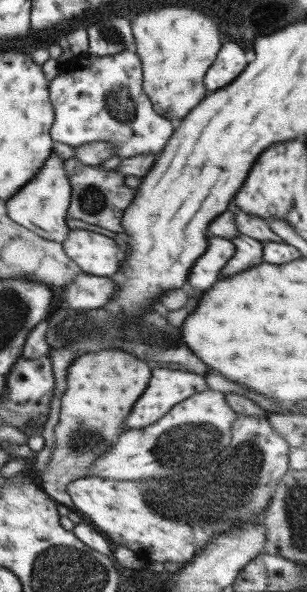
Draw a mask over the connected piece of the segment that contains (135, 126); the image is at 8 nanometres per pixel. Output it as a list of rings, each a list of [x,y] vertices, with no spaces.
[[[121,50],[119,53],[94,57],[79,55],[60,67],[59,73],[49,80],[49,101],[54,113],[49,135],[53,142],[68,146],[80,146],[88,142],[111,142],[116,151],[114,155],[128,158],[138,154],[158,154],[166,140],[173,133],[176,122],[162,118],[151,107],[149,98],[141,87],[141,62],[135,52]]]

